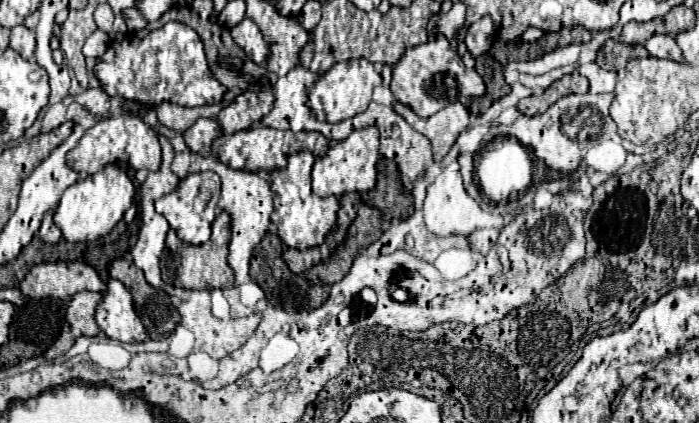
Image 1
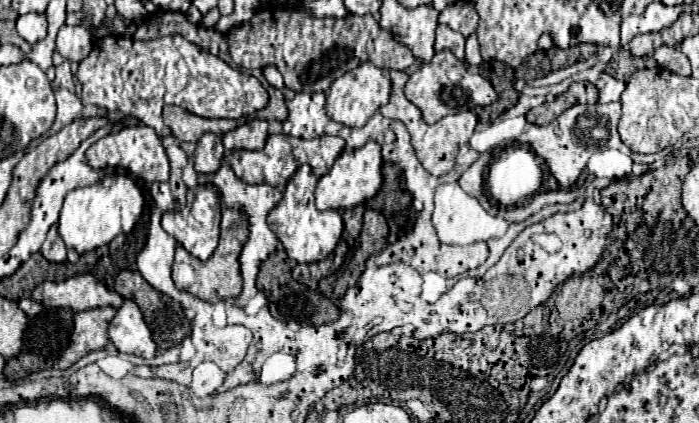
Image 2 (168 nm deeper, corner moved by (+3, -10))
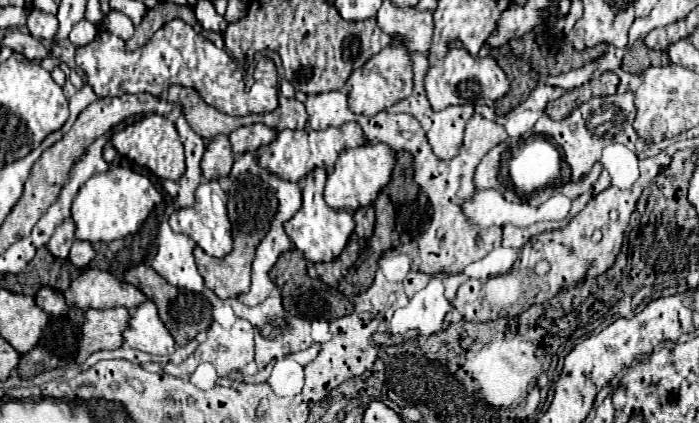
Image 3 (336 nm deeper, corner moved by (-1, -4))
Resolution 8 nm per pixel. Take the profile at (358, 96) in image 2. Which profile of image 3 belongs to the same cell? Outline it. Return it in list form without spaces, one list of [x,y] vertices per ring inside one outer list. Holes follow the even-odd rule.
[[[395,37],[393,47],[385,47],[381,53],[373,55],[361,69],[355,69],[351,73],[351,77],[347,79],[347,103],[349,109],[355,115],[367,115],[373,117],[379,111],[389,109],[391,105],[399,103],[401,99],[411,95],[413,89],[413,73],[411,73],[411,59],[409,59],[409,51],[405,49],[405,45]]]

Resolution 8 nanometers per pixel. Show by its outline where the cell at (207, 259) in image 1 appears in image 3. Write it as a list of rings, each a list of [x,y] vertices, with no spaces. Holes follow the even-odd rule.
[[[245,173],[245,175],[239,175],[231,183],[227,209],[229,209],[229,221],[233,223],[233,251],[223,259],[213,259],[213,257],[203,255],[203,249],[199,247],[193,249],[195,263],[205,281],[205,287],[209,287],[219,299],[229,299],[229,297],[249,291],[251,261],[255,255],[255,247],[269,231],[269,223],[273,221],[273,215],[277,211],[277,199],[273,195],[273,189],[265,181],[261,181],[261,177]]]

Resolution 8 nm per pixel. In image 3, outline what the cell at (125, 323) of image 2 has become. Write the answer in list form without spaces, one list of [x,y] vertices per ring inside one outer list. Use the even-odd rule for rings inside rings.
[[[145,301],[135,307],[129,325],[123,331],[123,339],[129,347],[151,355],[169,355],[175,349],[175,341],[161,323],[153,301]]]

